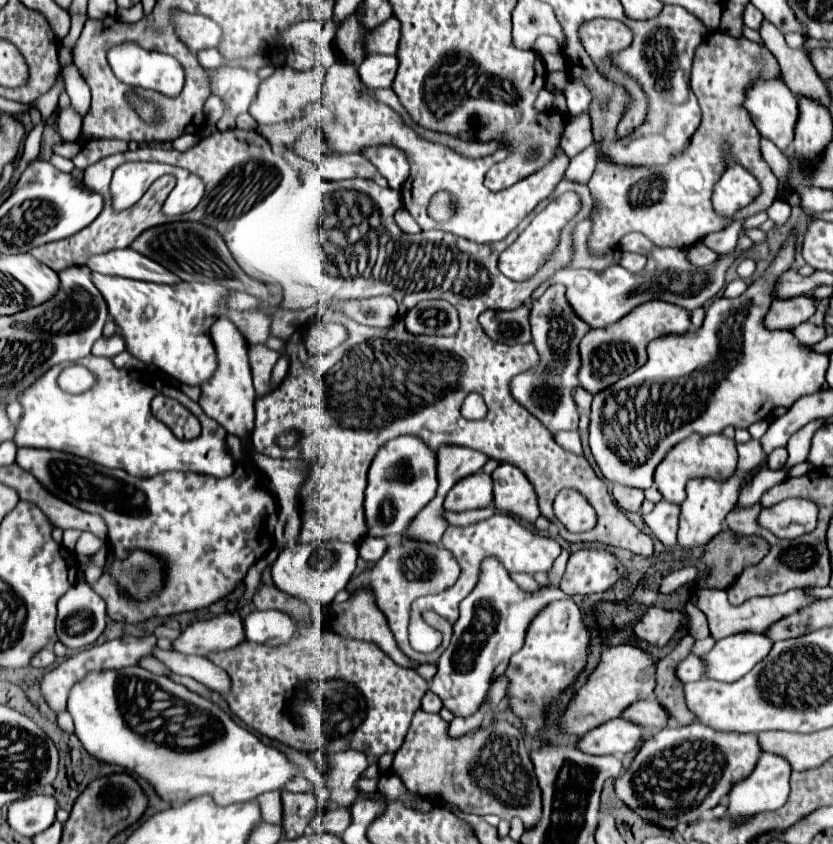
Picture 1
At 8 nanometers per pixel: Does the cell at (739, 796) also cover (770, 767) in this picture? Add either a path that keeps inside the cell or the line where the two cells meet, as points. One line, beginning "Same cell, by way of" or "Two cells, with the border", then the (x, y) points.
Same cell, by way of (755, 777)

